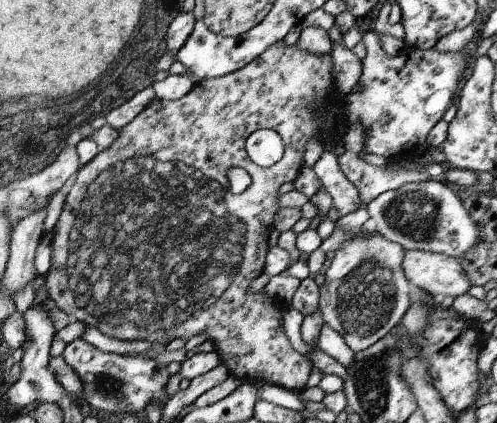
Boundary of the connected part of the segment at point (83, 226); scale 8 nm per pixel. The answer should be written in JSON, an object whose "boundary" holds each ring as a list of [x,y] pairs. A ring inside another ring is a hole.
{"boundary":[[[280,40],[277,44],[274,44],[272,47],[268,48],[260,57],[257,57],[256,60],[251,61],[248,65],[245,65],[244,68],[242,68],[238,72],[232,72],[229,73],[226,76],[217,77],[217,78],[209,78],[208,80],[201,80],[200,82],[196,83],[194,87],[190,90],[190,93],[187,93],[184,95],[184,97],[181,97],[180,99],[177,99],[176,101],[166,101],[166,100],[160,100],[158,98],[154,98],[152,100],[152,103],[148,104],[148,107],[142,111],[142,113],[139,113],[136,116],[136,119],[133,119],[128,126],[125,128],[122,128],[119,131],[119,136],[114,143],[104,151],[99,152],[92,161],[89,161],[84,167],[81,167],[77,171],[76,181],[74,181],[73,186],[70,188],[70,191],[68,192],[67,198],[66,198],[66,205],[64,206],[64,209],[62,210],[62,213],[59,215],[59,220],[56,222],[55,229],[53,232],[53,242],[52,242],[52,253],[51,253],[51,268],[46,273],[46,278],[48,278],[48,285],[46,285],[47,289],[47,295],[50,297],[50,299],[54,300],[54,303],[64,312],[66,312],[70,317],[72,317],[73,320],[81,321],[82,323],[85,323],[89,327],[96,327],[100,333],[104,333],[104,335],[108,337],[114,337],[116,339],[123,339],[123,340],[140,340],[140,341],[150,341],[150,343],[153,344],[168,344],[173,339],[176,339],[177,337],[182,337],[182,339],[186,339],[187,341],[192,337],[193,335],[196,335],[198,333],[208,333],[207,339],[212,339],[215,341],[217,345],[216,351],[219,353],[219,356],[221,357],[221,363],[220,364],[226,364],[228,371],[230,374],[235,375],[236,377],[239,377],[242,381],[245,383],[256,383],[256,382],[264,382],[266,384],[272,384],[272,385],[278,385],[280,387],[285,387],[288,390],[291,390],[295,393],[300,393],[304,388],[308,387],[308,381],[309,381],[309,373],[311,372],[312,367],[312,361],[308,359],[306,356],[303,356],[302,354],[298,353],[295,349],[292,348],[292,344],[289,343],[289,339],[286,337],[286,334],[284,333],[284,330],[282,329],[282,322],[281,317],[283,316],[283,313],[290,308],[290,305],[284,304],[281,300],[280,301],[274,301],[272,298],[269,298],[267,295],[264,295],[261,291],[256,292],[255,294],[246,293],[246,289],[248,289],[248,285],[256,279],[261,273],[264,271],[264,264],[266,259],[266,254],[268,253],[269,246],[268,246],[268,238],[270,237],[270,233],[273,230],[272,224],[274,216],[276,215],[276,212],[280,209],[279,207],[279,195],[278,195],[278,189],[280,189],[280,185],[284,185],[284,183],[290,181],[294,182],[296,177],[298,177],[302,167],[304,166],[303,163],[303,157],[305,152],[305,145],[309,143],[309,139],[314,135],[318,134],[321,137],[321,140],[323,143],[325,142],[326,138],[328,136],[332,137],[340,137],[341,140],[343,139],[344,135],[346,134],[346,123],[345,123],[345,108],[343,107],[343,99],[346,96],[340,96],[336,89],[335,84],[333,83],[333,80],[331,79],[331,54],[309,54],[306,52],[303,52],[302,50],[298,49],[298,46],[288,46],[285,45],[284,41]],[[322,109],[323,113],[318,114],[317,111]],[[262,128],[266,128],[269,130],[274,130],[276,133],[280,134],[280,137],[282,138],[285,150],[283,153],[283,156],[280,158],[280,161],[277,161],[274,165],[271,165],[270,167],[262,167],[259,166],[257,163],[254,163],[249,156],[246,153],[244,142],[246,141],[246,137],[248,137],[251,133],[254,133],[256,130],[261,130]],[[242,168],[245,169],[251,177],[251,184],[241,193],[241,194],[232,194],[229,191],[229,185],[230,185],[230,178],[229,178],[229,172],[230,169],[238,169]]]}

